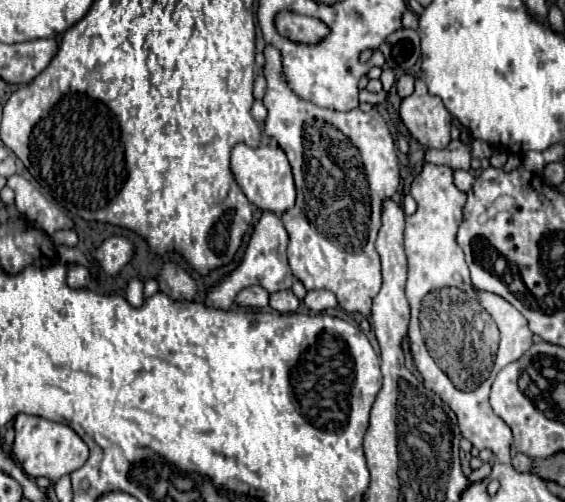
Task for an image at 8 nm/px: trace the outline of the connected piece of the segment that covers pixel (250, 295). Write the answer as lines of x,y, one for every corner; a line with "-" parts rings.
252,285
252,287
244,287
238,293
236,305
240,305
240,307
252,307
252,309
266,309
268,307
268,297
270,297
270,293
264,287

